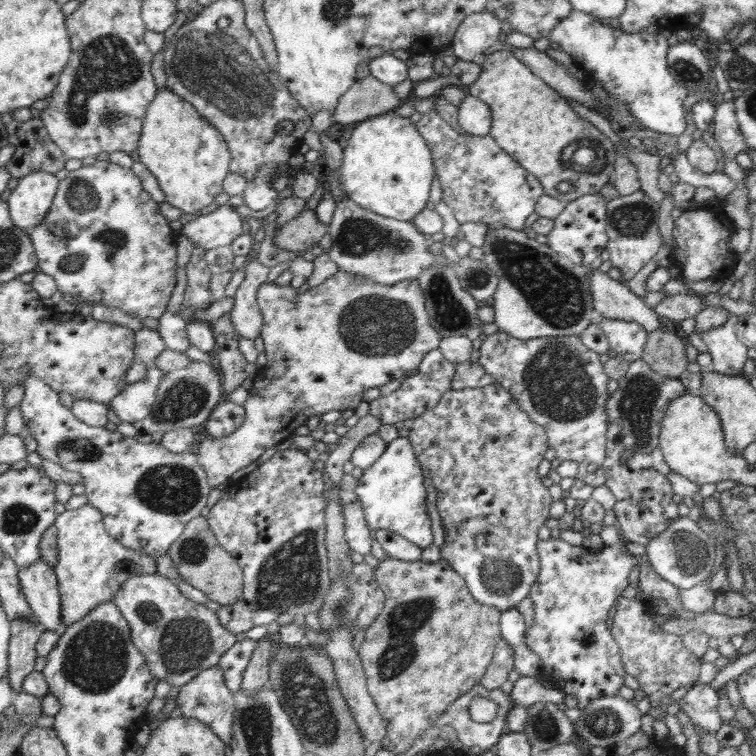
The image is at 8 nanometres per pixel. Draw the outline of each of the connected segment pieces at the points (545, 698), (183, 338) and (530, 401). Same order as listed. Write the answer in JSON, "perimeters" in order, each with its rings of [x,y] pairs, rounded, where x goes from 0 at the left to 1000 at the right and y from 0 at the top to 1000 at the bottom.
{"perimeters":[[[[688,894],[679,902],[679,911],[673,918],[681,933],[701,935],[709,929],[741,931],[746,929],[749,917],[737,910],[721,910],[709,896]]],[[[220,411],[209,421],[208,438],[222,463],[246,468],[246,463],[254,458],[249,440],[246,440],[246,431],[249,431],[249,421],[239,415]]],[[[659,438],[638,444],[632,480],[653,505],[677,520],[698,553],[720,565],[725,593],[735,595],[743,610],[765,614],[765,634],[779,643],[795,644],[802,630],[798,619],[802,603],[804,550],[802,530],[806,519],[794,470],[778,463],[766,444],[733,444],[688,450]]]]}

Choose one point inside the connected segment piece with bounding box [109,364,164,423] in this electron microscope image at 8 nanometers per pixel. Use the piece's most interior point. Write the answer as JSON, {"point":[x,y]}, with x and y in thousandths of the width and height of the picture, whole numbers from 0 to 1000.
{"point":[177,533]}

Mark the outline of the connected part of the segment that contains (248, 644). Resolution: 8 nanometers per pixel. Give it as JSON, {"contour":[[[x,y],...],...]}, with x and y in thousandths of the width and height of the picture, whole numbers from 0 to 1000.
{"contour":[[[325,843],[320,848],[312,848],[304,860],[300,860],[291,870],[290,882],[296,893],[296,902],[304,914],[311,917],[317,911],[320,897],[333,864],[339,861],[340,848]]]}

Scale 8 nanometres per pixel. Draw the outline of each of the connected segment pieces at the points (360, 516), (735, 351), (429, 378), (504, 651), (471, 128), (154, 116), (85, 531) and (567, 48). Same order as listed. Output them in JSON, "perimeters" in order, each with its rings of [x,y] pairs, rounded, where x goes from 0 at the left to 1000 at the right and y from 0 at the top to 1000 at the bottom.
{"perimeters":[[[[448,646],[448,659],[456,681],[456,712],[463,726],[479,734],[491,733],[492,704],[483,690],[479,664],[458,646]]],[[[963,411],[963,421],[952,433],[926,438],[929,452],[937,459],[942,471],[942,491],[960,496],[980,497],[984,481],[989,476],[989,459],[974,444],[976,419]]],[[[582,462],[570,463],[561,468],[553,488],[536,499],[526,515],[488,532],[489,549],[503,552],[505,561],[549,554],[566,541],[574,540],[582,525],[597,515],[601,493],[603,493],[602,481],[593,478]]],[[[663,844],[634,905],[646,913],[661,911],[664,905],[672,899],[672,890],[681,884],[679,873],[677,853],[669,845]]],[[[616,124],[606,140],[606,163],[618,177],[647,180],[651,176],[651,147],[639,132]]],[[[216,115],[209,118],[206,127],[201,131],[201,135],[196,139],[196,146],[193,147],[193,152],[190,156],[190,163],[187,171],[185,185],[183,188],[183,206],[185,212],[196,225],[204,230],[206,238],[209,239],[209,245],[212,245],[212,251],[217,253],[217,258],[220,258],[220,267],[225,270],[225,272],[230,272],[230,275],[237,275],[241,282],[246,283],[257,283],[262,279],[266,279],[267,275],[272,275],[276,270],[280,270],[283,265],[286,265],[286,259],[295,254],[295,238],[299,235],[299,231],[303,229],[304,222],[304,210],[306,204],[302,198],[300,188],[296,185],[296,181],[291,179],[291,175],[287,173],[286,169],[280,168],[280,164],[275,163],[275,159],[271,159],[259,143],[254,140],[246,131],[238,128],[238,126],[233,126],[228,118],[222,118],[222,115]]],[[[114,667],[101,675],[87,675],[71,688],[77,700],[77,746],[70,753],[79,779],[83,828],[108,820],[127,802],[148,795],[167,766],[206,758],[206,739],[165,725],[147,712],[135,685],[132,675]]],[[[758,13],[725,49],[741,60],[739,66],[762,75],[763,91],[778,102],[787,98],[798,115],[817,134],[825,134],[843,164],[868,176],[899,181],[909,169],[902,135],[910,124],[884,94],[884,50],[865,38],[831,44],[799,34],[791,25]]]]}

